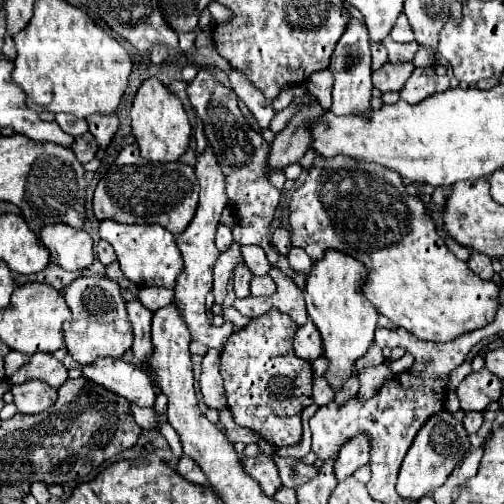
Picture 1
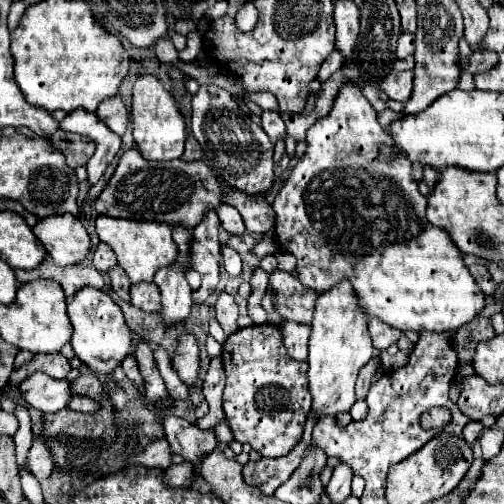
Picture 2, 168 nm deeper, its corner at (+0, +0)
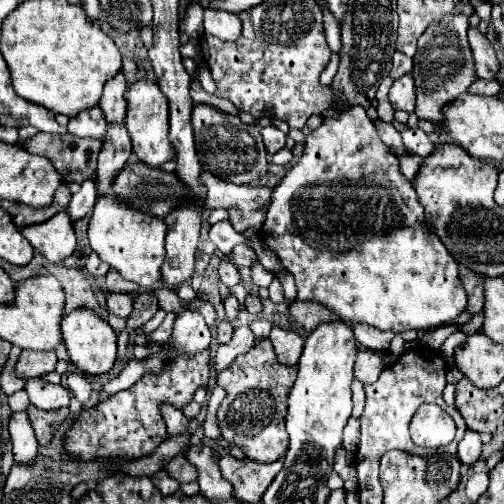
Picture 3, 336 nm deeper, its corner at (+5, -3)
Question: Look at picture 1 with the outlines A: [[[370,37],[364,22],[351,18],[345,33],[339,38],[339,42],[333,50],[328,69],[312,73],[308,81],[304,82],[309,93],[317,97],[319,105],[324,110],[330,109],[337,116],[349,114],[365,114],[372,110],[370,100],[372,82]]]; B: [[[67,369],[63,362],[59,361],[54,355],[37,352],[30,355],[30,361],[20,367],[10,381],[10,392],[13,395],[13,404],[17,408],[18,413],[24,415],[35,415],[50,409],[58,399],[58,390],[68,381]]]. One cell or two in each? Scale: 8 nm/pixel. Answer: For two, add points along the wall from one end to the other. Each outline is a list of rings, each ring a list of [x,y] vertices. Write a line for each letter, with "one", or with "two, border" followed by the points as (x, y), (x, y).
A: two, border (328, 68), (333, 77), (330, 108)
B: two, border (10, 384), (38, 379), (43, 380), (57, 390)

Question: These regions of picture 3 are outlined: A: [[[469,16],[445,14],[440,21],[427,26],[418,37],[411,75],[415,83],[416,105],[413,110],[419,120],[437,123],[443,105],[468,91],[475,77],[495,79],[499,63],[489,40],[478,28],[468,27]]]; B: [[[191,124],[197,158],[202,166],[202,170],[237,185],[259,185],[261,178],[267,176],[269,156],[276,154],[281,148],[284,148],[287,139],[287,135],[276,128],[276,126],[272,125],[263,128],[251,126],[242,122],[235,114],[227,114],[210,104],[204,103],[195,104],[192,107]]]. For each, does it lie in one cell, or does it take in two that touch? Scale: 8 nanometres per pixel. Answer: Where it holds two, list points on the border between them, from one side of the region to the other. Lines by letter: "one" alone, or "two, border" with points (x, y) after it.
A: two, border (468, 27), (466, 39), (472, 54), (476, 76)
B: two, border (260, 128), (259, 131), (269, 155)

